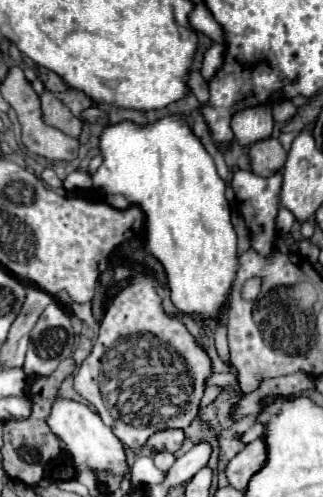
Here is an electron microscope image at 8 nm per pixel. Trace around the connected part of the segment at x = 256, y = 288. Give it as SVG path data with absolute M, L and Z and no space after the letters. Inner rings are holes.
M250 278L244 282L242 286L242 298L246 300L254 300L260 292L260 286L262 286L262 278Z

